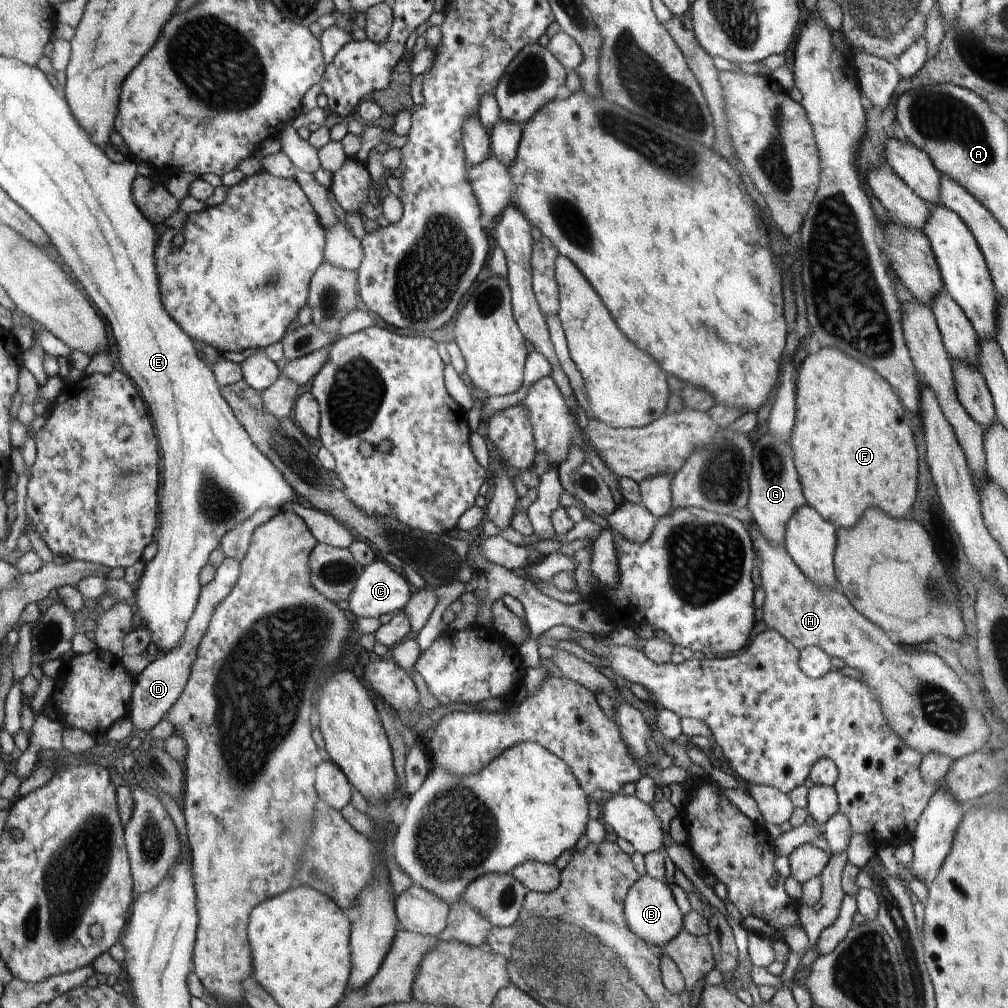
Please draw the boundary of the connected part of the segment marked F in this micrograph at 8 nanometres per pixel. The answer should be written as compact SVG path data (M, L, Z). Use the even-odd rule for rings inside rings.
M830 346L808 354L797 372L791 451L807 504L837 528L856 526L866 508L880 508L890 518L904 518L918 496L918 460L910 418L890 385L870 366Z

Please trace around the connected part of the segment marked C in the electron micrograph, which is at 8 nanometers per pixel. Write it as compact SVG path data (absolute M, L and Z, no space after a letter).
M374 561L363 567L363 573L356 581L351 596L348 597L349 609L358 617L379 619L384 614L397 614L403 611L410 600L412 585L388 562Z

